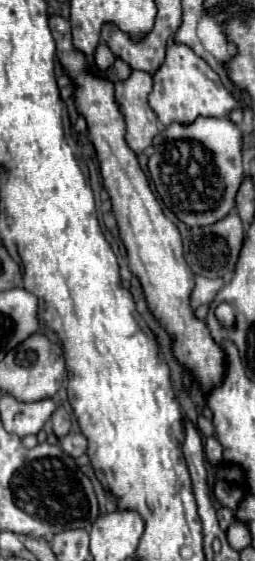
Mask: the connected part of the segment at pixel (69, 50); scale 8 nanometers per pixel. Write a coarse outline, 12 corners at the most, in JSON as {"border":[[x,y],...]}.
{"border":[[51,16],[77,84],[129,270],[203,390],[225,354],[193,316],[193,272],[163,214],[109,80],[87,74],[71,24]]}

